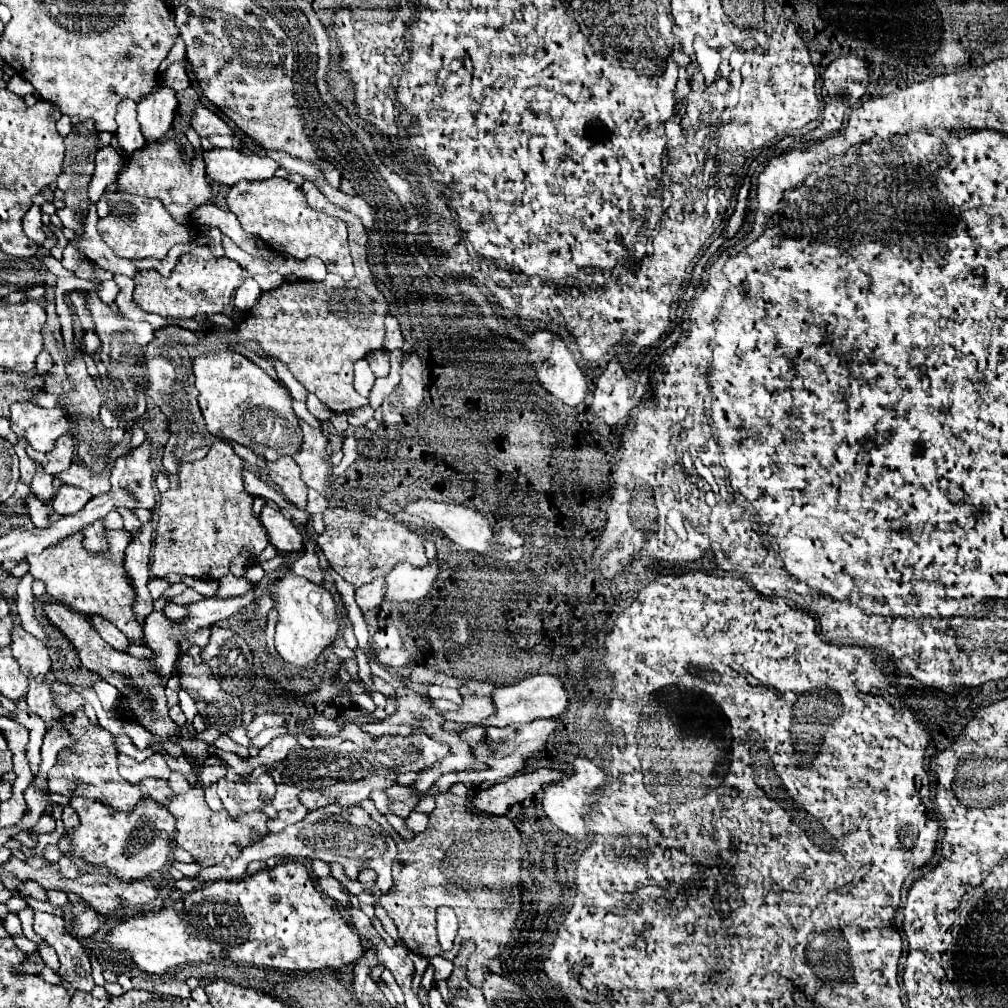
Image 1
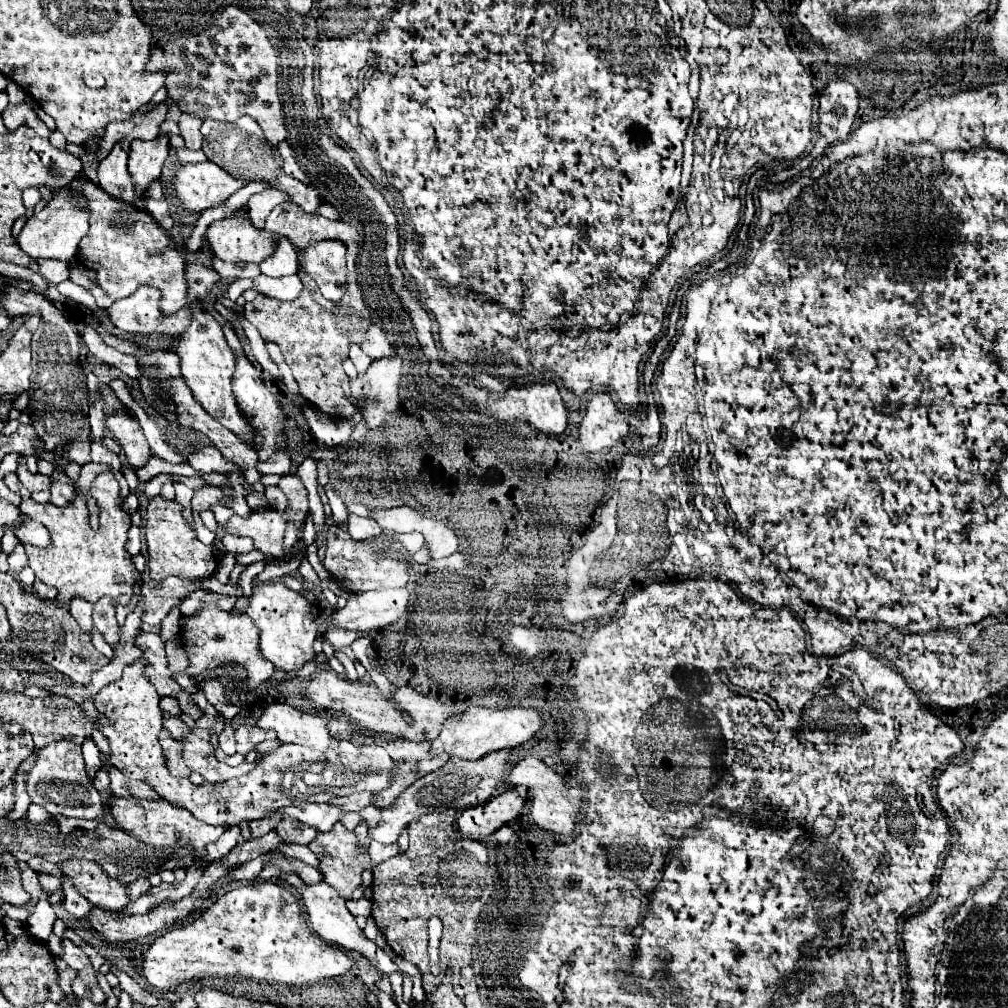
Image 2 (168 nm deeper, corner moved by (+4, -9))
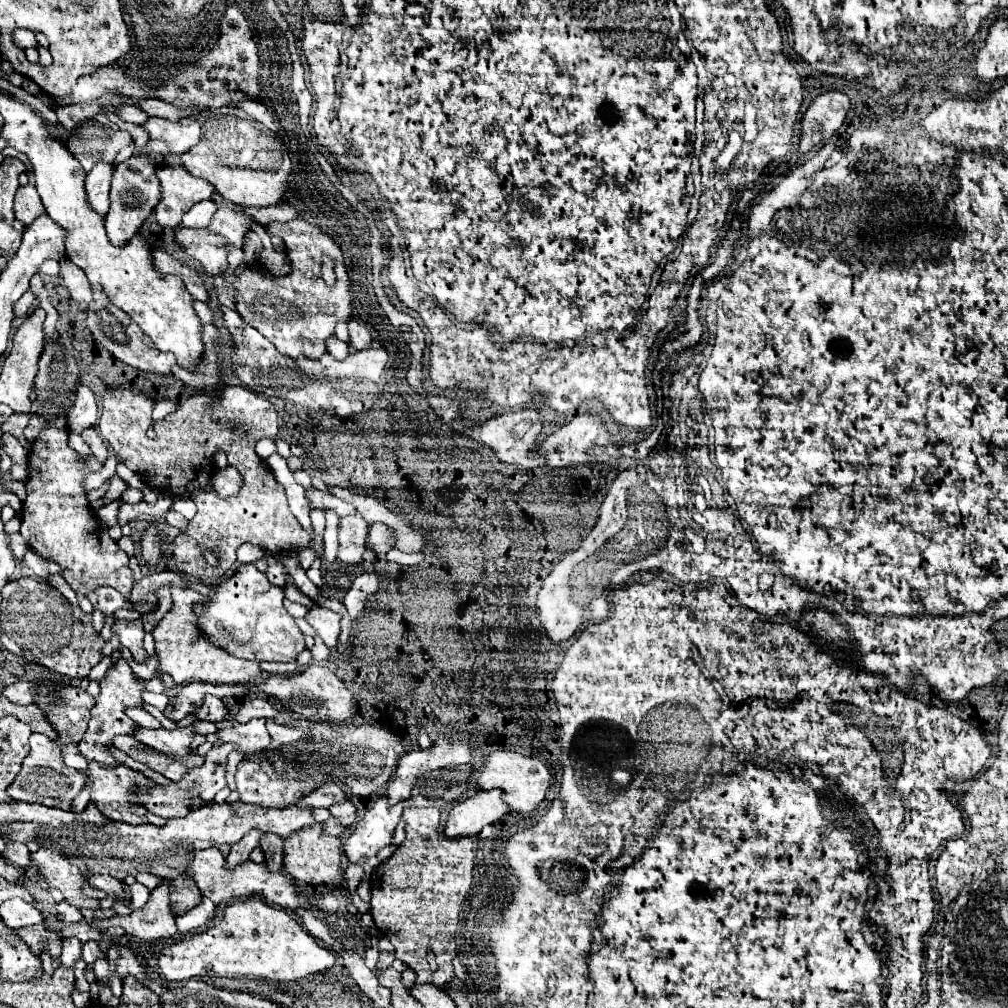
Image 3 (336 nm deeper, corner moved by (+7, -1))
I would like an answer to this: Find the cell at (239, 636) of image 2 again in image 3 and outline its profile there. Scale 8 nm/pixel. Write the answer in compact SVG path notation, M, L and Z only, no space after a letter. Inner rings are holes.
M174 587L172 599L174 599L172 609L162 617L158 627L152 631L154 645L156 645L156 657L160 661L154 675L168 673L178 685L192 683L192 681L204 681L204 683L214 683L214 685L222 685L222 683L236 685L236 683L252 683L254 677L260 675L258 661L236 659L228 655L224 649L214 647L212 643L202 639L202 633L196 627L196 615L192 613L192 603L206 601L204 595L192 589Z

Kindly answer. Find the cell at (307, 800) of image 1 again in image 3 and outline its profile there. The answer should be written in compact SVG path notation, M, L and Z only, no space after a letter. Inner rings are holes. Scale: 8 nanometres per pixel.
M264 835L260 839L260 849L266 855L266 865L268 865L270 873L274 873L282 867L282 859L284 859L282 845L284 845L284 839L278 835Z

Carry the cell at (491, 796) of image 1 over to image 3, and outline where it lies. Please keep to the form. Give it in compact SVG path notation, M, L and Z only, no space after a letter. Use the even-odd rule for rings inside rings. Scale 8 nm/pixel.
M476 791L452 807L444 823L444 835L450 839L478 835L482 827L496 823L508 811L508 805L502 801L502 791Z

